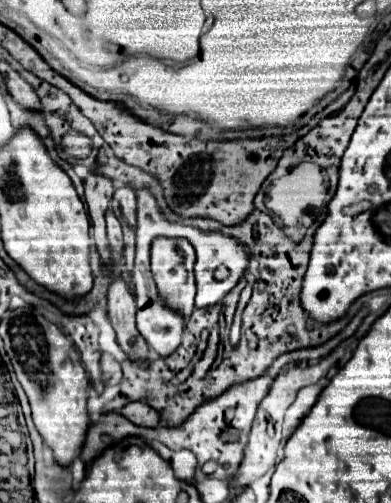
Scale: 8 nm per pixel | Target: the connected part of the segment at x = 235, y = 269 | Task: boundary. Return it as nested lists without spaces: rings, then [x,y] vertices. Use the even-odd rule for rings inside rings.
[[[220,232],[214,234],[218,234],[218,242],[214,242],[214,254],[206,254],[206,258],[196,256],[196,308],[220,302],[236,286],[250,262],[250,256],[242,244],[238,244],[234,238],[222,236]]]

